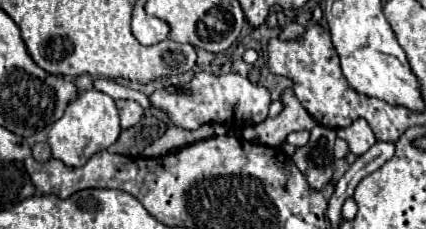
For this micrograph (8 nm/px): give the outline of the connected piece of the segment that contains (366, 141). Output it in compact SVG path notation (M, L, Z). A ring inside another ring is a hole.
M357 119L345 129L337 129L337 135L349 143L349 151L357 157L367 153L367 149L377 141L365 119Z

